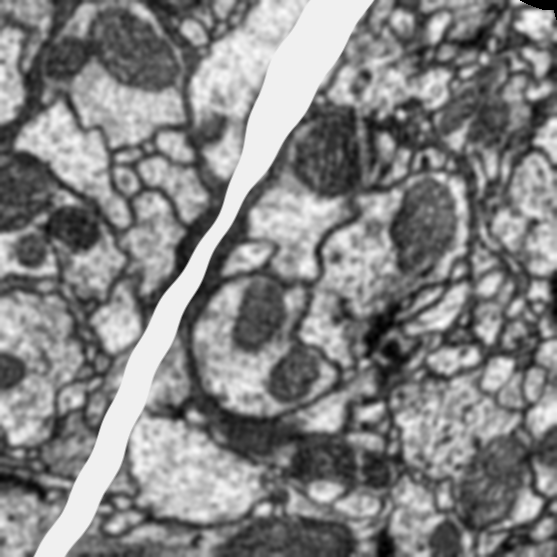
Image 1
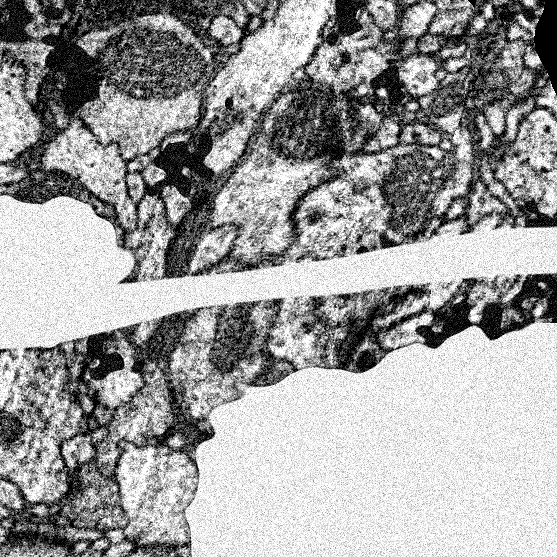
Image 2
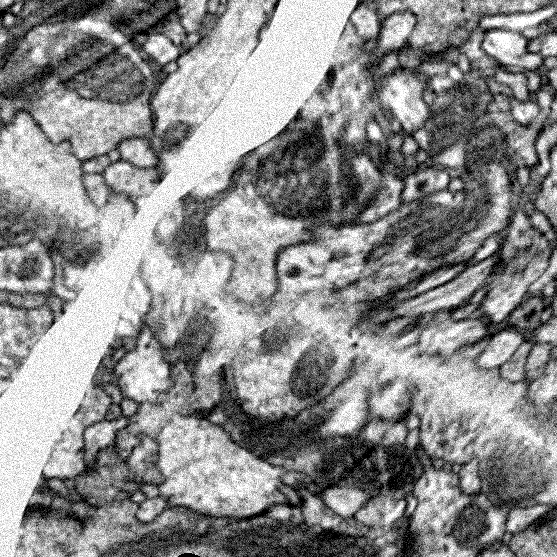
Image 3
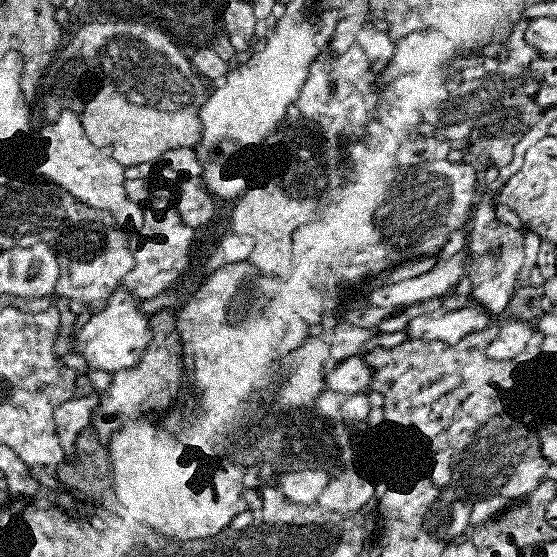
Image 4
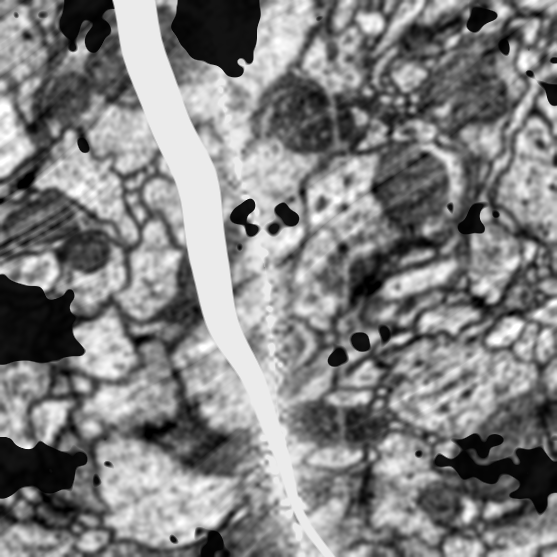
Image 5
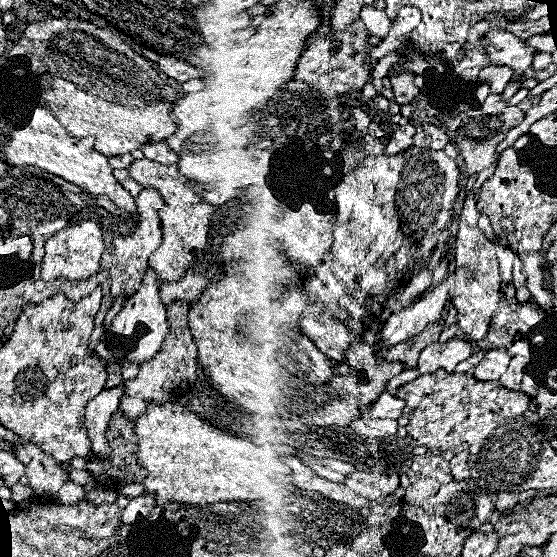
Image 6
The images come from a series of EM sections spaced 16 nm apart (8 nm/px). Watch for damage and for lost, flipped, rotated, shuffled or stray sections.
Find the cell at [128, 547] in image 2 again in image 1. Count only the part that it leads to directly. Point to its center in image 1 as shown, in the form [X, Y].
[123, 520]

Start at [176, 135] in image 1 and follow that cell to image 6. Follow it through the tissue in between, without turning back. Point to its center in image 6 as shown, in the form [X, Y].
[160, 153]

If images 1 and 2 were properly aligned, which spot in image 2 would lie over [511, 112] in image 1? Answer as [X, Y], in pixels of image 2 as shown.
[512, 76]

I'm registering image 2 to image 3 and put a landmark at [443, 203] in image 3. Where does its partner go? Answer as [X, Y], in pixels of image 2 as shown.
[435, 157]

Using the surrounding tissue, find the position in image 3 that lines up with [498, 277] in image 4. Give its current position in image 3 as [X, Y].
[512, 288]

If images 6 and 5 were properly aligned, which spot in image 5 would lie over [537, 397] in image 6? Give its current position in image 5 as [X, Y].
[547, 371]

